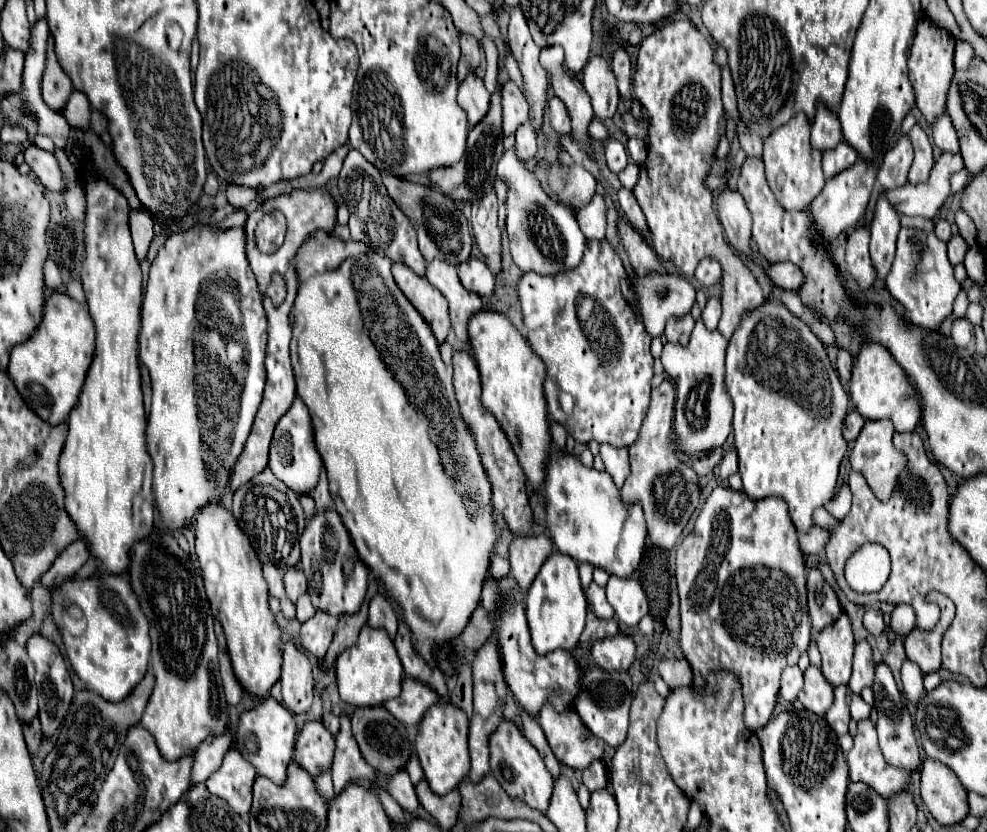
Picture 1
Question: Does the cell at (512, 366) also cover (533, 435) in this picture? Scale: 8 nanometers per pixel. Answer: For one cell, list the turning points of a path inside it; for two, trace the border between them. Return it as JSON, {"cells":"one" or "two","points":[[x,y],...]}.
{"cells":"one","points":[[514,401]]}

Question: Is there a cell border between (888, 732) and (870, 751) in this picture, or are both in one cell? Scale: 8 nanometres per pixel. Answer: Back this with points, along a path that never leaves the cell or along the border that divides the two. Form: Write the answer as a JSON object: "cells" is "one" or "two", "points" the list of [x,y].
{"cells":"two","points":[[876,725],[879,743],[883,755],[887,760],[887,763],[890,763],[891,765],[894,765],[895,767],[904,770],[912,771]]}

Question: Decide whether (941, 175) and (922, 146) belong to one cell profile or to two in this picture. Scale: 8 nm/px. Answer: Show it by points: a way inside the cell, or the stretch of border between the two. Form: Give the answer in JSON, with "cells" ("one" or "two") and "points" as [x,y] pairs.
{"cells":"two","points":[[908,182],[912,183],[913,185],[918,185],[919,183],[927,182],[930,179],[930,174],[931,171],[934,169],[934,164],[936,161]]}

